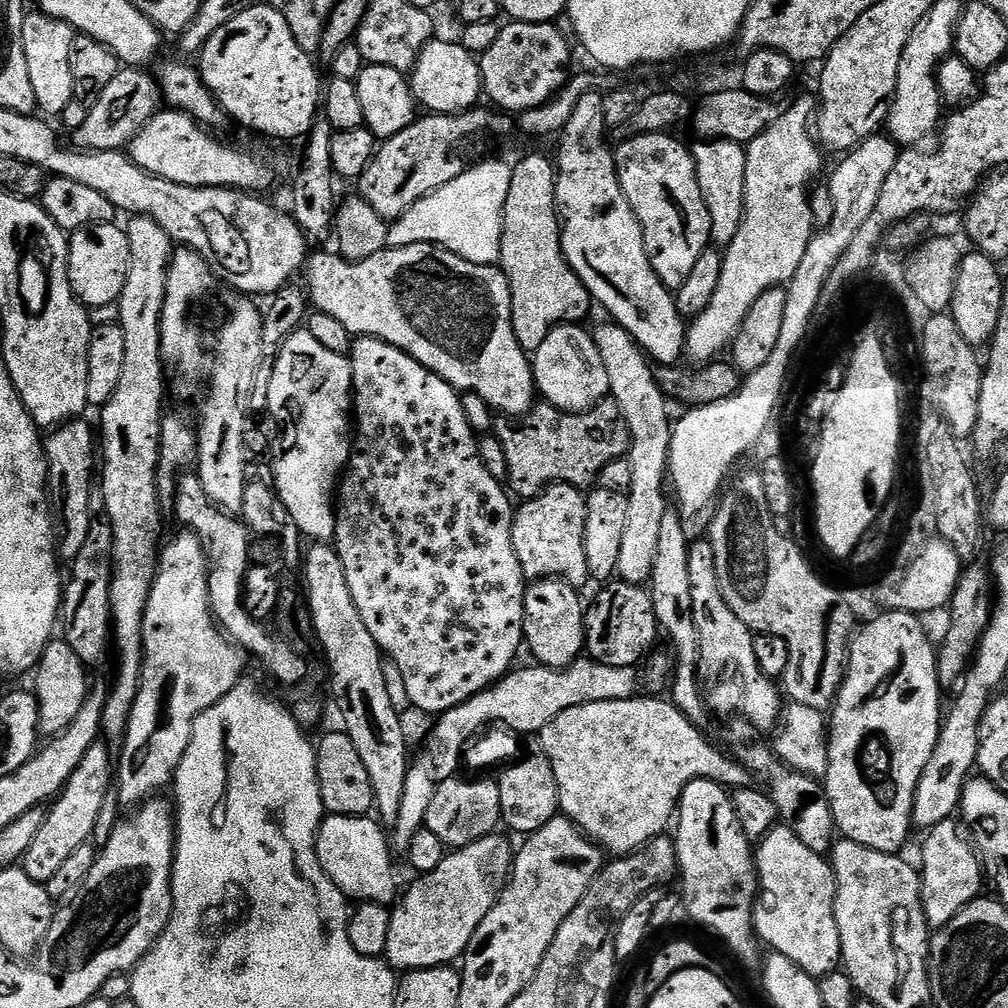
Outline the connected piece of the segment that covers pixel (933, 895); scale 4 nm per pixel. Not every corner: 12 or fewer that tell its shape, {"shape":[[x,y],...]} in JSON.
{"shape":[[955,819],[927,829],[929,929],[981,895],[981,857]]}

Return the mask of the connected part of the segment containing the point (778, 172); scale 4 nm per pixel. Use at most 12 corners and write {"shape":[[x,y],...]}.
{"shape":[[798,97],[746,146],[742,226],[693,365],[731,345],[750,306],[789,283],[813,238],[825,153]]}

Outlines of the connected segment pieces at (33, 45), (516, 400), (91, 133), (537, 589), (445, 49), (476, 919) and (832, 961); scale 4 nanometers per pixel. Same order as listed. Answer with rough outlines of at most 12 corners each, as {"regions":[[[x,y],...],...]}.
{"regions":[[[25,15],[22,42],[39,111],[74,99],[66,22]],[[316,252],[311,303],[505,417],[537,399],[499,267]],[[136,66],[121,67],[75,147],[118,152],[156,115],[159,83]],[[564,580],[524,589],[524,644],[537,665],[581,659],[585,601]],[[433,38],[410,73],[432,114],[481,103],[480,61],[463,43]],[[500,835],[449,851],[391,909],[407,974],[463,957],[508,883]],[[787,826],[754,852],[754,932],[817,978],[841,967],[836,873]]]}

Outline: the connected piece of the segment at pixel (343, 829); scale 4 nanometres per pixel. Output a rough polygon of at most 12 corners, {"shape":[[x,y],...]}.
{"shape":[[325,815],[320,869],[349,901],[398,896],[389,833]]}

